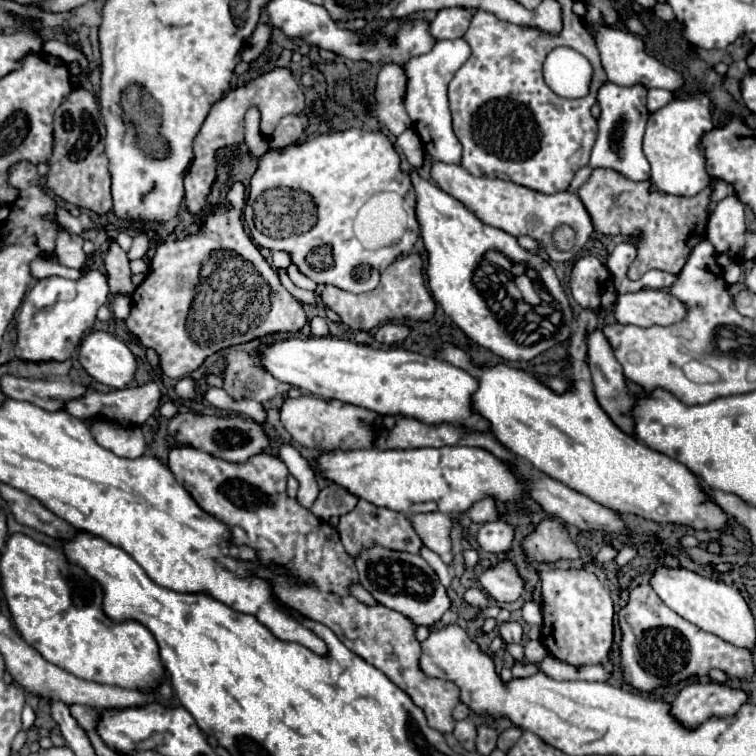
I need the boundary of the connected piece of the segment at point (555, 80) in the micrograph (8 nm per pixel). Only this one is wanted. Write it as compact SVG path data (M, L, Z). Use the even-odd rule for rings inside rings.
M568 47L554 48L544 62L544 80L564 98L582 98L589 93L592 66L580 53Z

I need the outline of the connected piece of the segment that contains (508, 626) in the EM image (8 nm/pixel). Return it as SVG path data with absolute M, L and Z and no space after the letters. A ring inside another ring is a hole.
M504 622L500 626L500 636L504 642L520 642L522 640L522 626L518 622Z

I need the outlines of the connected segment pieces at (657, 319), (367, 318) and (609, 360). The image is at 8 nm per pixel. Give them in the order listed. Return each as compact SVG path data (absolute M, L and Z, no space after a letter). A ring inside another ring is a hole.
M638 290L634 294L622 294L616 300L616 308L614 308L614 316L620 324L632 324L632 326L640 326L640 328L650 328L654 324L658 326L670 326L674 322L680 322L686 316L686 304L680 302L678 298L674 298L670 292L664 290Z
M408 254L408 256L402 256L396 262L392 262L382 272L380 284L372 292L352 294L352 292L344 292L336 286L328 286L322 292L322 300L326 302L326 306L330 310L334 310L342 318L344 326L348 326L350 330L364 330L364 332L370 332L374 326L380 326L390 320L402 320L402 318L418 320L418 322L430 320L436 310L436 304L424 284L422 258L418 254ZM374 318L376 318L376 322L374 322Z
M600 330L588 334L588 358L590 358L590 374L592 374L592 384L594 384L594 394L598 398L598 404L606 410L606 414L612 418L612 422L620 430L624 430L626 434L632 434L634 432L634 422L628 416L628 412L634 406L634 398L632 398L630 390L626 388L622 366L614 358L614 352L612 352L610 344Z

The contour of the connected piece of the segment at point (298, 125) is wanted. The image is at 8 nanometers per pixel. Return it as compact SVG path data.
M284 116L276 126L274 134L270 136L270 146L276 146L276 148L290 146L304 132L306 124L308 124L306 116Z

